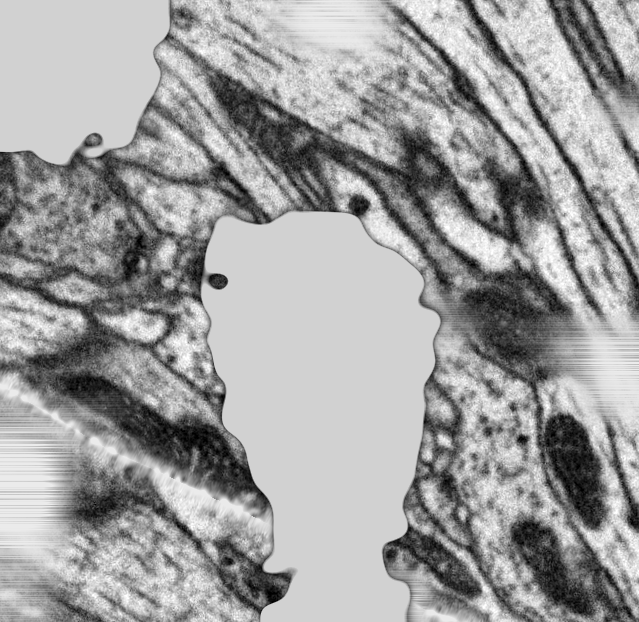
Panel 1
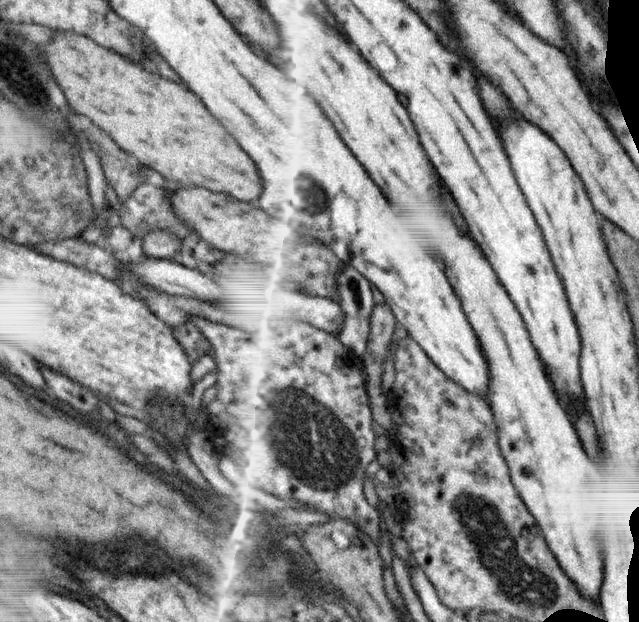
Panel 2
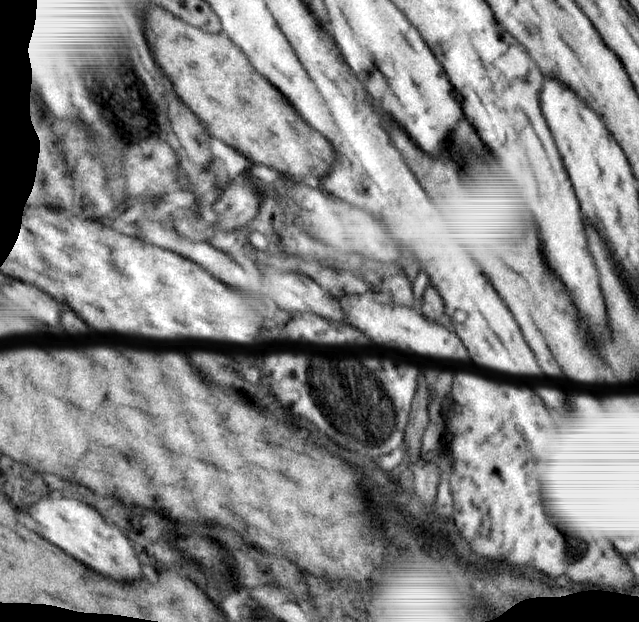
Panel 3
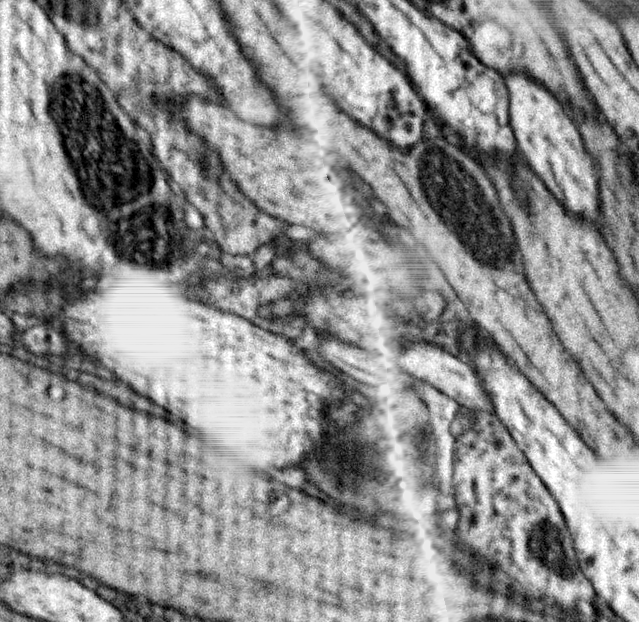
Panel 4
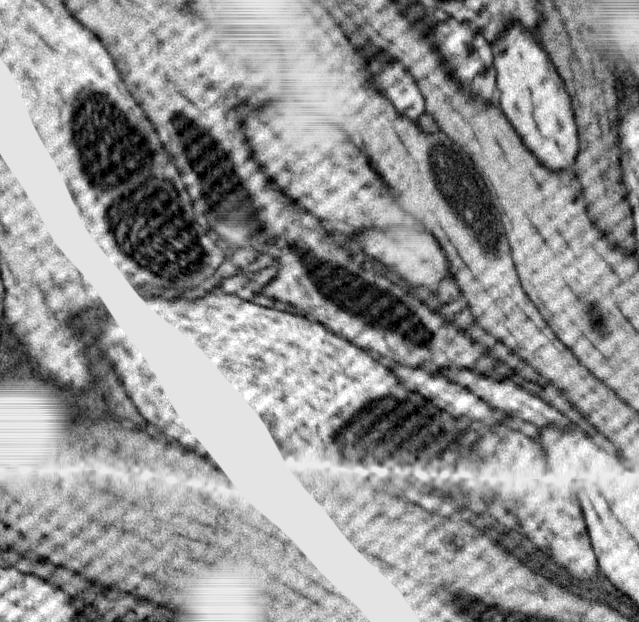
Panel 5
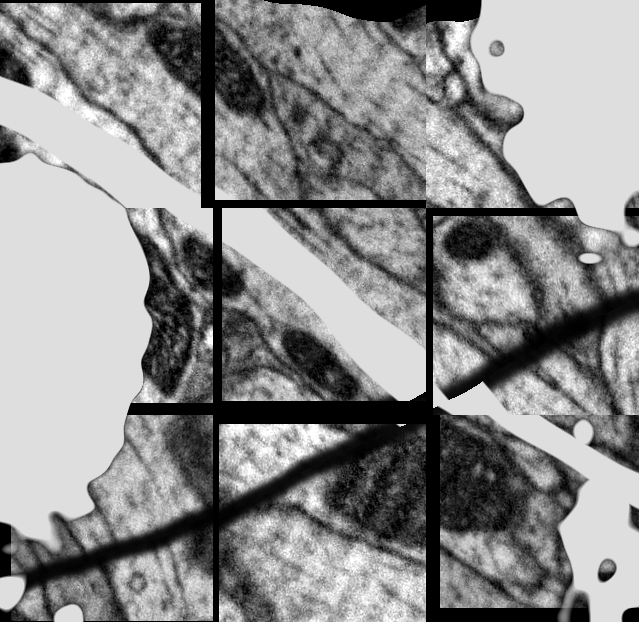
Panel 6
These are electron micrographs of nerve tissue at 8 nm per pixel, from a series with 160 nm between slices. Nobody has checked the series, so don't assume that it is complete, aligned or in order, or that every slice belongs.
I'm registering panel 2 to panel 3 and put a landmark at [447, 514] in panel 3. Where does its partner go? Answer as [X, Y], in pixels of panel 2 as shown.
[405, 543]

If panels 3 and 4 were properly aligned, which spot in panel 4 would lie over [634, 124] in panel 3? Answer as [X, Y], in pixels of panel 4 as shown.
[618, 145]

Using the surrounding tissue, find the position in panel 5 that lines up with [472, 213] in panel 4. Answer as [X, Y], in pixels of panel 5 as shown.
[480, 209]

